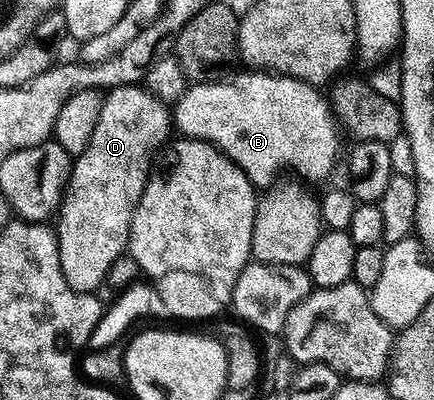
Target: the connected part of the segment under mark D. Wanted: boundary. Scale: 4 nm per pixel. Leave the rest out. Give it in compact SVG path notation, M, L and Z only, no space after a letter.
M125 84L109 89L105 93L92 138L86 149L73 161L70 180L66 191L62 193L60 211L57 213L56 235L60 250L60 266L64 270L64 279L72 290L97 293L103 287L108 274L108 266L127 251L130 243L130 223L146 181L152 175L150 151L158 148L172 133L172 112L163 100L157 100L144 86Z

